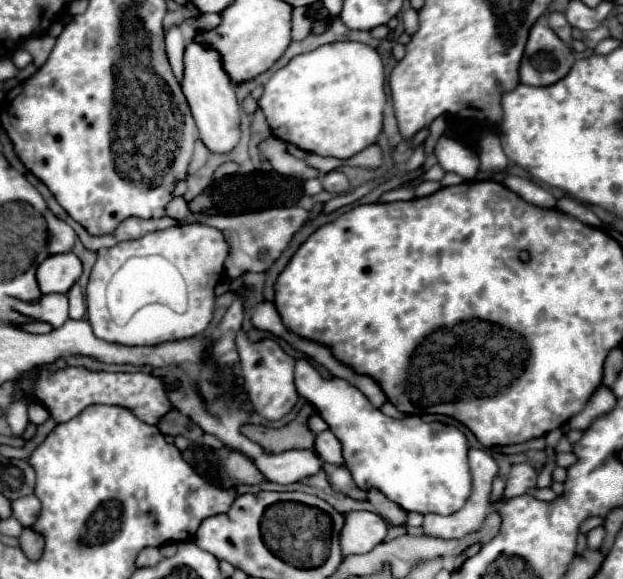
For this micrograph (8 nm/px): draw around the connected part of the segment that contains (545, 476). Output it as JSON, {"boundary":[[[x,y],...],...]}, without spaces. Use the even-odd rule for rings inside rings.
{"boundary":[[[546,448],[545,450],[548,456],[548,463],[543,468],[542,472],[537,478],[537,487],[546,488],[552,485],[552,471],[555,468],[555,451],[551,448]]]}

